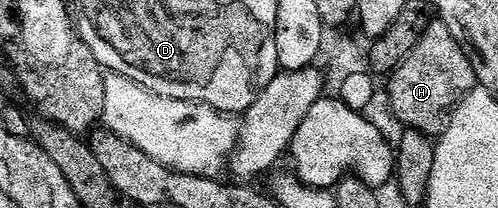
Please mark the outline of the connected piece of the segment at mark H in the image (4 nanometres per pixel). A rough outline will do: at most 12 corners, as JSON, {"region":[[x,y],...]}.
{"region":[[433,20],[386,83],[408,130],[438,136],[476,89],[469,56]]}

